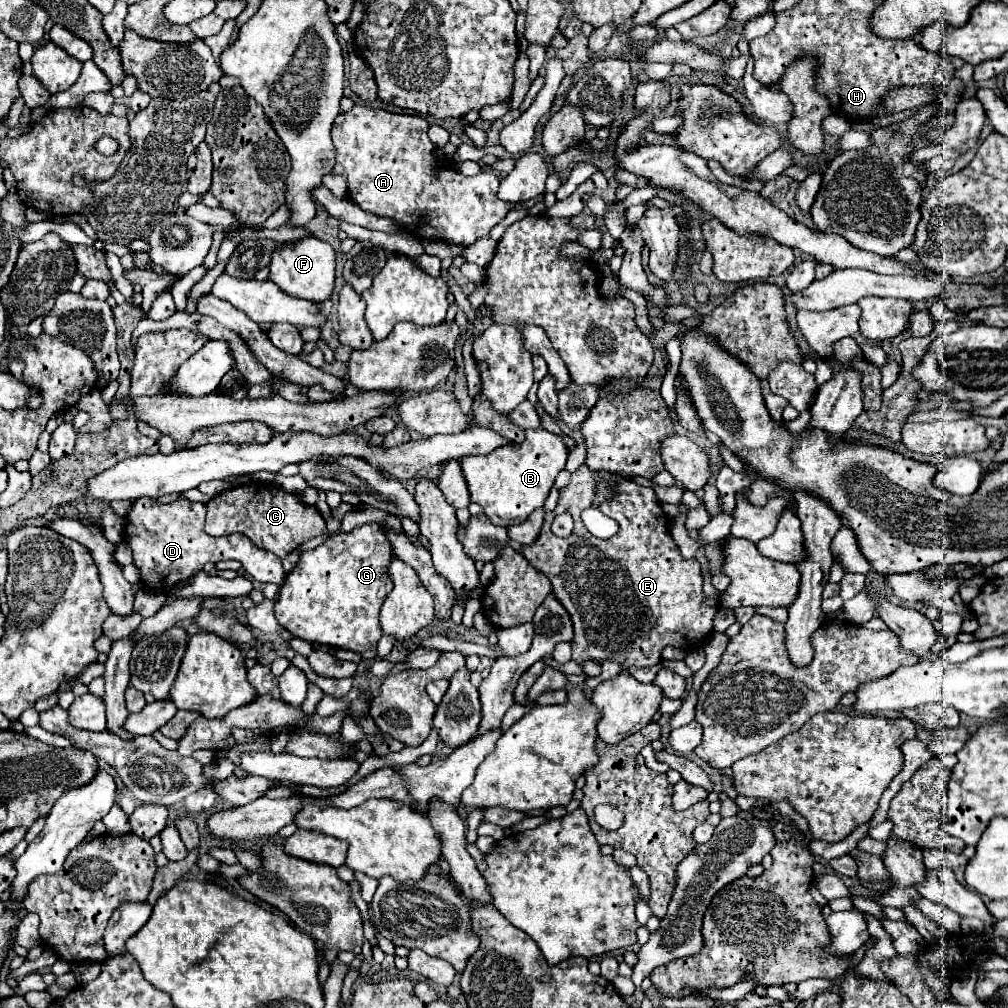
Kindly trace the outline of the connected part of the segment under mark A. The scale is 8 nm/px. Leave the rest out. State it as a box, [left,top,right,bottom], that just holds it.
[333,103,511,247]

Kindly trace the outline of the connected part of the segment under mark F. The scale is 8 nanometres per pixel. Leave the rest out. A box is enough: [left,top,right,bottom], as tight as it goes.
[269,239,337,303]

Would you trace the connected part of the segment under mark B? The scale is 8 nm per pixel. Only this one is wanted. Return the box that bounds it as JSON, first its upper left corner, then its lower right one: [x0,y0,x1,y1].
[461,429,567,527]

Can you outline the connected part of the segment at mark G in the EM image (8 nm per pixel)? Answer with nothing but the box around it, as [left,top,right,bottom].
[275,523,393,659]

